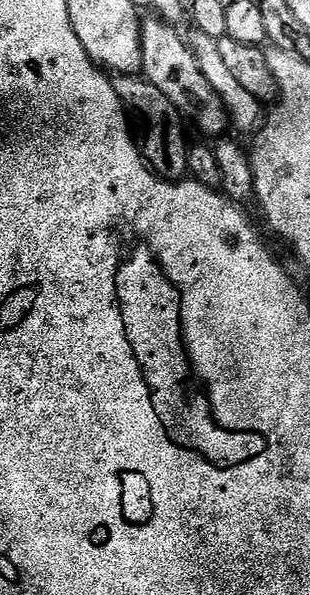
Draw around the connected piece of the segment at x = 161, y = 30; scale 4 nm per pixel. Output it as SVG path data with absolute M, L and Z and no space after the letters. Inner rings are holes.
M148 19L141 24L140 38L142 39L142 73L147 81L162 91L174 103L182 117L196 120L196 125L205 133L208 139L216 139L225 128L229 128L228 111L222 99L206 83L206 75L202 75L202 67L198 67L198 59L192 53L192 46L187 40L180 38L180 29L168 24L163 19Z

